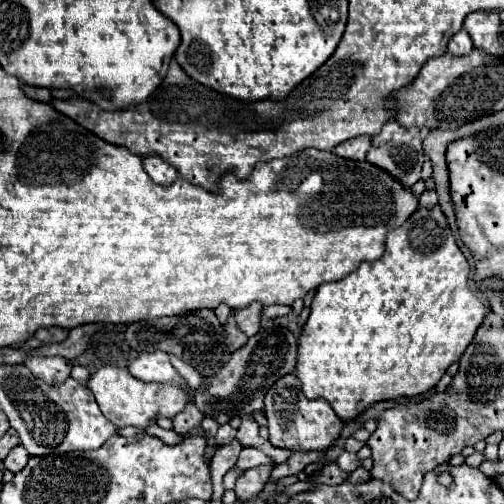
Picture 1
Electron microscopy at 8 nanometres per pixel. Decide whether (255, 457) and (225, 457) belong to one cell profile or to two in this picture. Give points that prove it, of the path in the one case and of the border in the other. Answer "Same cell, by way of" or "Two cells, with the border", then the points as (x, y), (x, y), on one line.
Two cells, with the border (235, 467), (237, 459), (239, 458), (239, 455), (241, 454), (241, 451), (244, 449), (244, 447)

